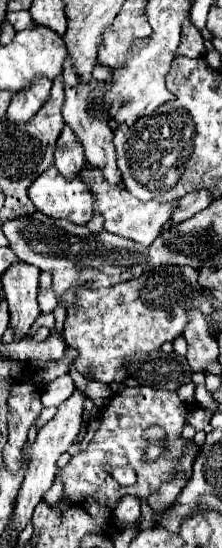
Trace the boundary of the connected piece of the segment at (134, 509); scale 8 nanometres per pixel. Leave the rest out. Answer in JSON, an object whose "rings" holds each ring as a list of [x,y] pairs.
{"rings":[[[126,495],[119,500],[113,512],[113,524],[121,529],[132,526],[140,517],[140,501],[137,497]]]}

